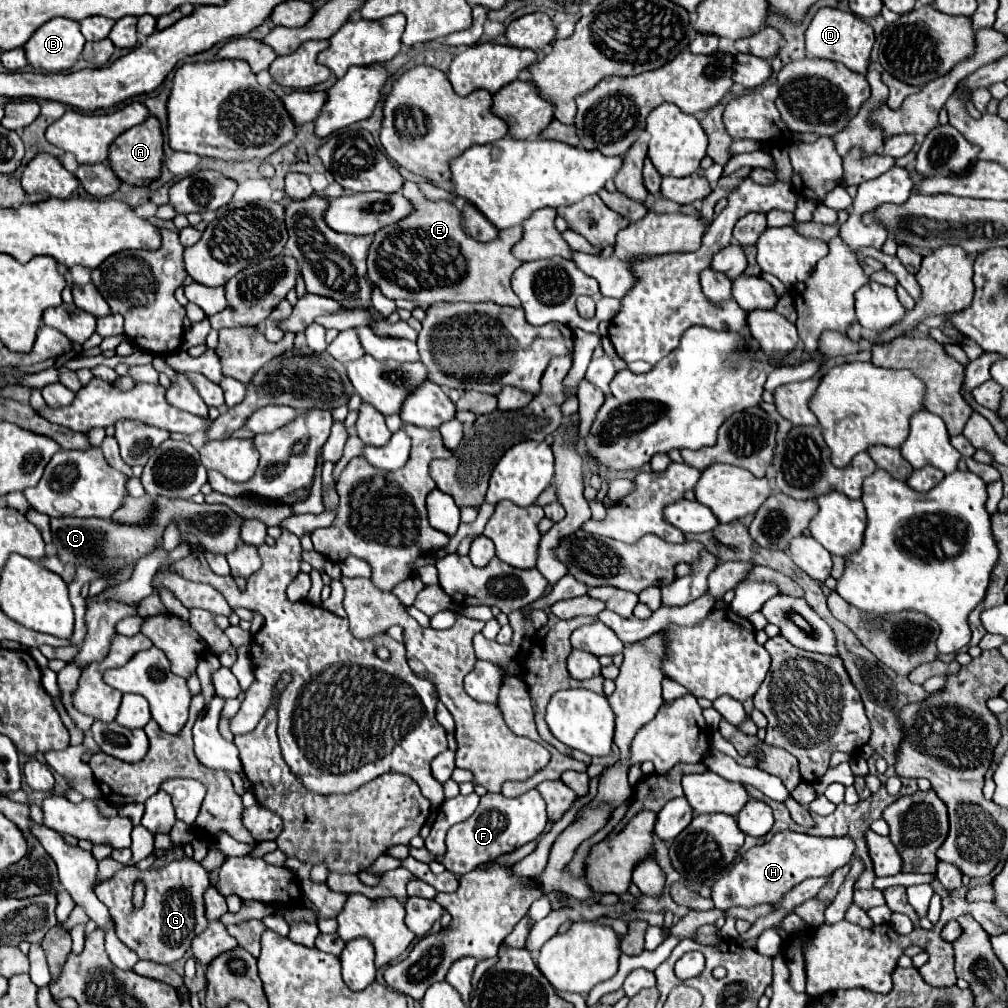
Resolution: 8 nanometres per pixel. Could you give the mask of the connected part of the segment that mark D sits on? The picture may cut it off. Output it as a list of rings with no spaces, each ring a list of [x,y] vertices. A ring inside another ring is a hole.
[[[820,8],[816,16],[812,18],[808,30],[806,30],[806,50],[808,56],[834,60],[846,64],[850,70],[866,74],[868,62],[870,62],[870,50],[874,46],[874,30],[870,24],[866,24],[862,18],[842,12],[838,8]]]

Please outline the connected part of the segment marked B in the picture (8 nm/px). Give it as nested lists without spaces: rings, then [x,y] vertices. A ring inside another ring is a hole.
[[[52,18],[42,24],[24,44],[28,64],[42,72],[70,70],[86,44],[78,26],[68,18]]]

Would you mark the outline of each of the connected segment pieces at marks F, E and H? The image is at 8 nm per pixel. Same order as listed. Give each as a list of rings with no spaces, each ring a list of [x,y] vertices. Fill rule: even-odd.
[[[528,790],[526,794],[516,798],[506,798],[502,794],[484,794],[480,798],[476,812],[466,822],[460,822],[458,826],[452,826],[448,830],[446,852],[440,858],[432,858],[432,854],[426,848],[420,850],[410,848],[410,856],[424,864],[436,860],[454,874],[466,874],[468,870],[474,870],[480,864],[498,858],[500,854],[514,852],[516,848],[536,840],[544,832],[544,828],[546,828],[546,806],[538,790]]]
[[[404,182],[402,196],[412,202],[412,214],[402,218],[402,222],[378,230],[374,234],[374,242],[368,254],[370,282],[374,282],[374,286],[378,286],[386,298],[412,300],[420,308],[428,308],[440,302],[494,302],[500,306],[520,307],[518,296],[512,296],[510,290],[510,274],[522,264],[518,258],[512,256],[512,246],[522,238],[522,226],[500,230],[500,234],[494,240],[480,244],[474,242],[470,236],[462,234],[460,212],[452,202],[428,200],[414,182]]]
[[[792,830],[776,832],[770,842],[746,850],[740,860],[730,868],[717,874],[712,884],[712,902],[718,910],[728,910],[732,906],[758,906],[776,904],[782,894],[792,890],[806,878],[830,876],[834,870],[842,868],[852,860],[854,842],[850,838],[816,838]]]

